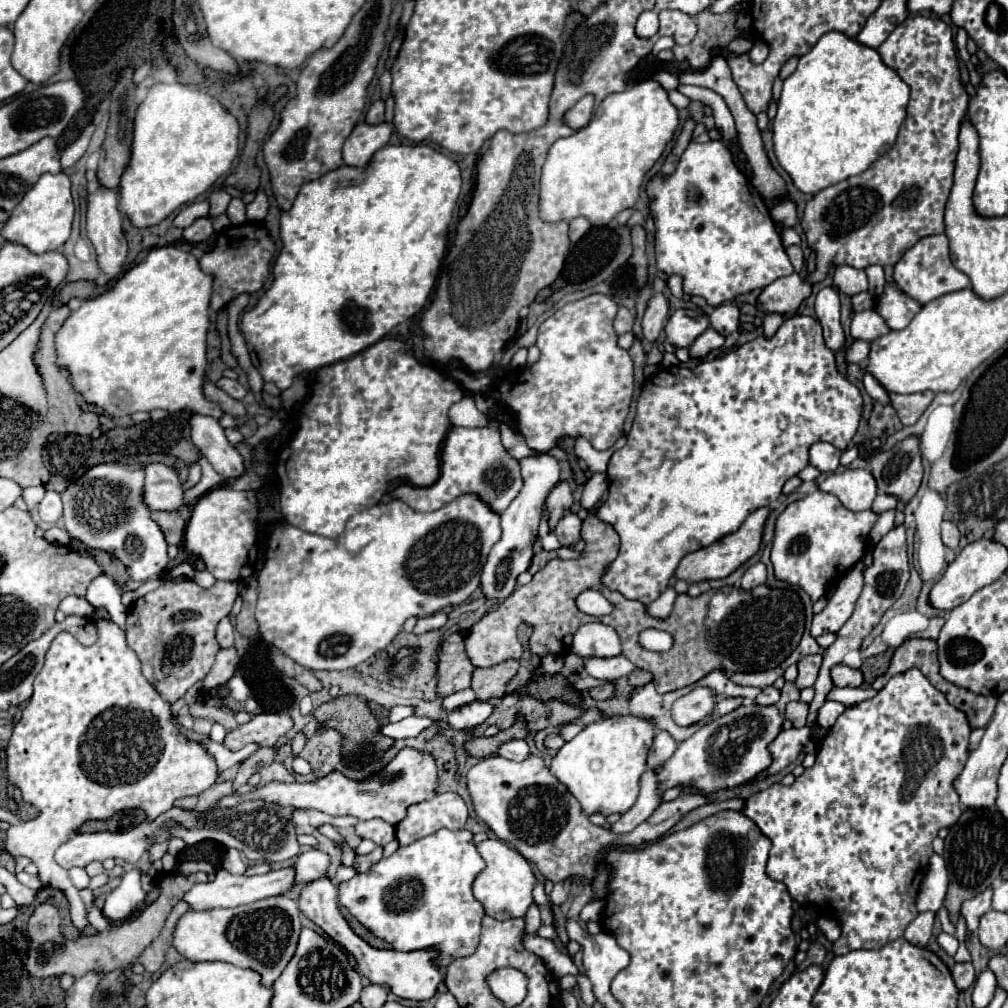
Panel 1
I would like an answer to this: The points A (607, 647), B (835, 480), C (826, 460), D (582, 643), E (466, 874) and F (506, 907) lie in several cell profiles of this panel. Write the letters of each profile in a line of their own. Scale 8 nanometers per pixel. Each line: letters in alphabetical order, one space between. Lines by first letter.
A D
B
C
E
F

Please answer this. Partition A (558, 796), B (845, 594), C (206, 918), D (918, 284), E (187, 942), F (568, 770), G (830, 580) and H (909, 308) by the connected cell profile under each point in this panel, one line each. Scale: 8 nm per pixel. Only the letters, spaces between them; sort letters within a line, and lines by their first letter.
A
B
C E
D
F
G
H

